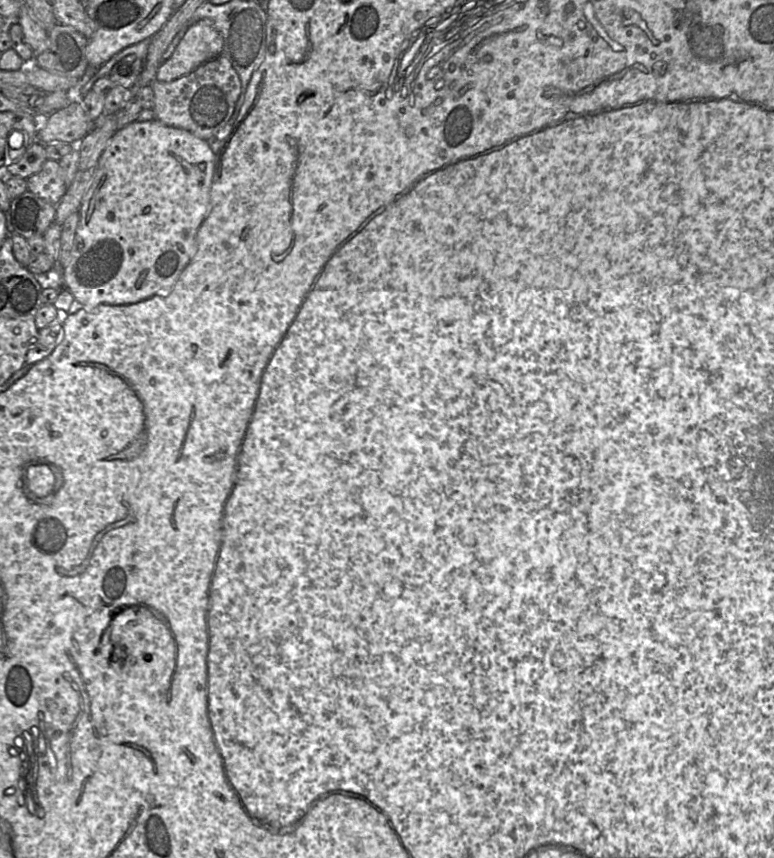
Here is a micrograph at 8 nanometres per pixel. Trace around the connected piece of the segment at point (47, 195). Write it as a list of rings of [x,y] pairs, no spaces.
[[[47,160],[40,171],[27,179],[27,190],[56,206],[68,187],[58,161]]]

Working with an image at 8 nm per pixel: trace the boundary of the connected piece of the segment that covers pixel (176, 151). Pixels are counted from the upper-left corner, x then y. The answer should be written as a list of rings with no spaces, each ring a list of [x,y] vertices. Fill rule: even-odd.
[[[158,120],[135,121],[118,129],[103,151],[91,184],[85,193],[79,210],[79,224],[76,229],[68,264],[63,268],[63,285],[75,298],[76,306],[131,305],[148,300],[169,291],[187,267],[197,250],[197,235],[210,208],[211,186],[216,168],[216,153],[207,141],[182,128],[171,127]]]

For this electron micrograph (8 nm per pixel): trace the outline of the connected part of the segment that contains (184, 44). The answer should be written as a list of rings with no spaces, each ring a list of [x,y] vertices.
[[[210,19],[192,24],[169,59],[163,61],[156,79],[170,82],[221,55],[223,39]]]

